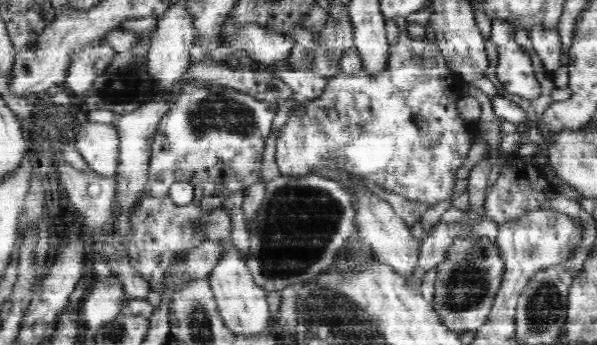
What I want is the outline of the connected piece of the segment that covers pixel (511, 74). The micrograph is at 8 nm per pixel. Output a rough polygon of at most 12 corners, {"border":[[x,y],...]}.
{"border":[[492,22],[497,77],[509,93],[534,98],[540,84],[513,27]]}

